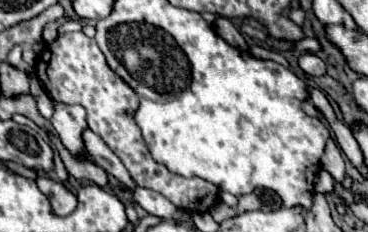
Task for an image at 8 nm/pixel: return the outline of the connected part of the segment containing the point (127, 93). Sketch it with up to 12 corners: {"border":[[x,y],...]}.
{"border":[[67,32],[37,56],[55,102],[81,104],[131,178],[185,212],[219,188],[155,162],[139,102],[93,38]]}

